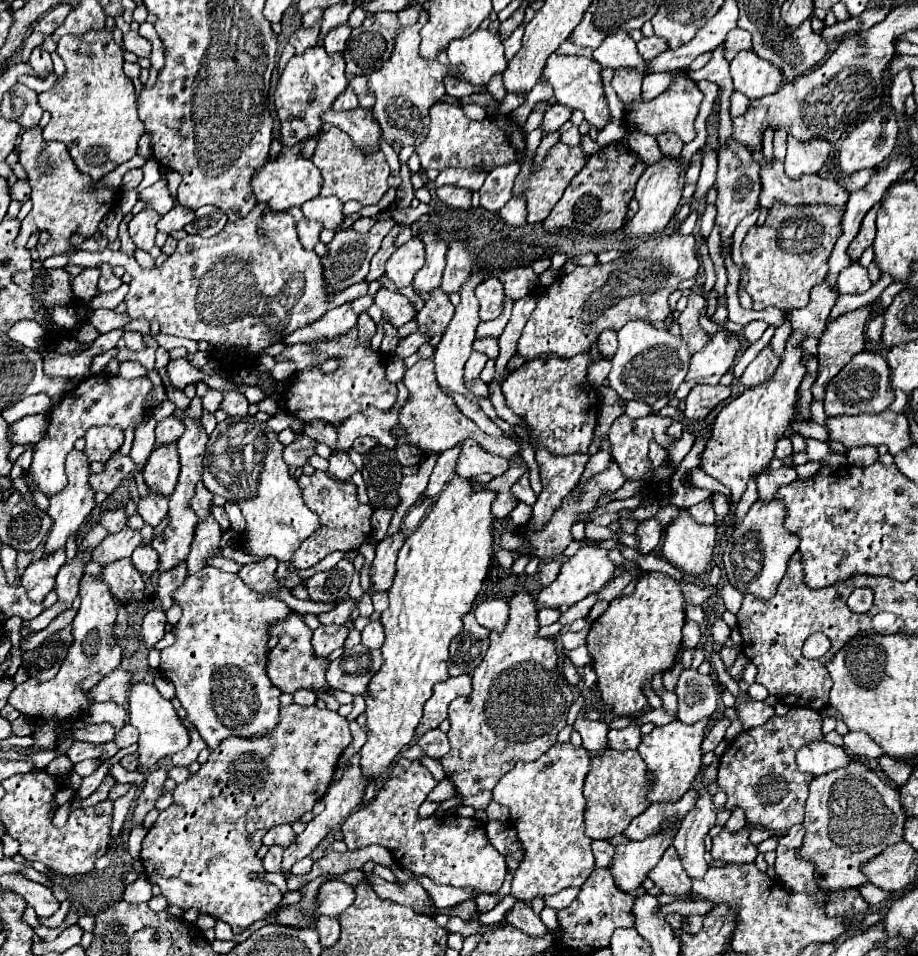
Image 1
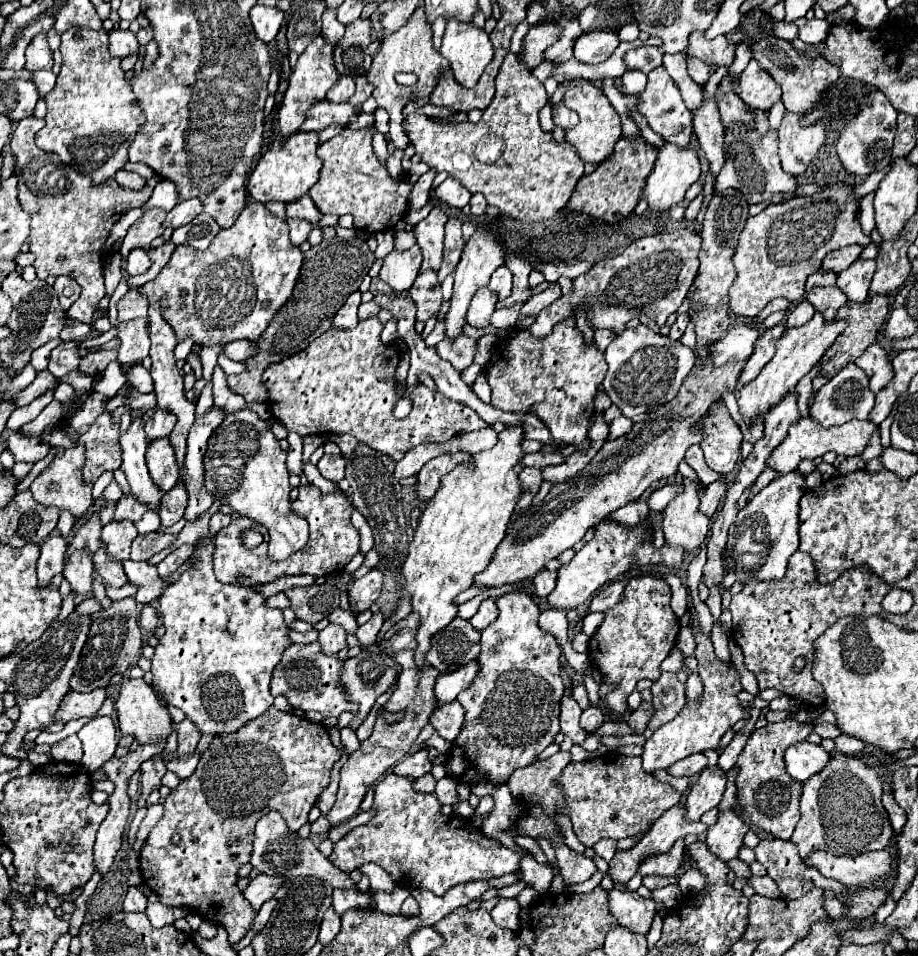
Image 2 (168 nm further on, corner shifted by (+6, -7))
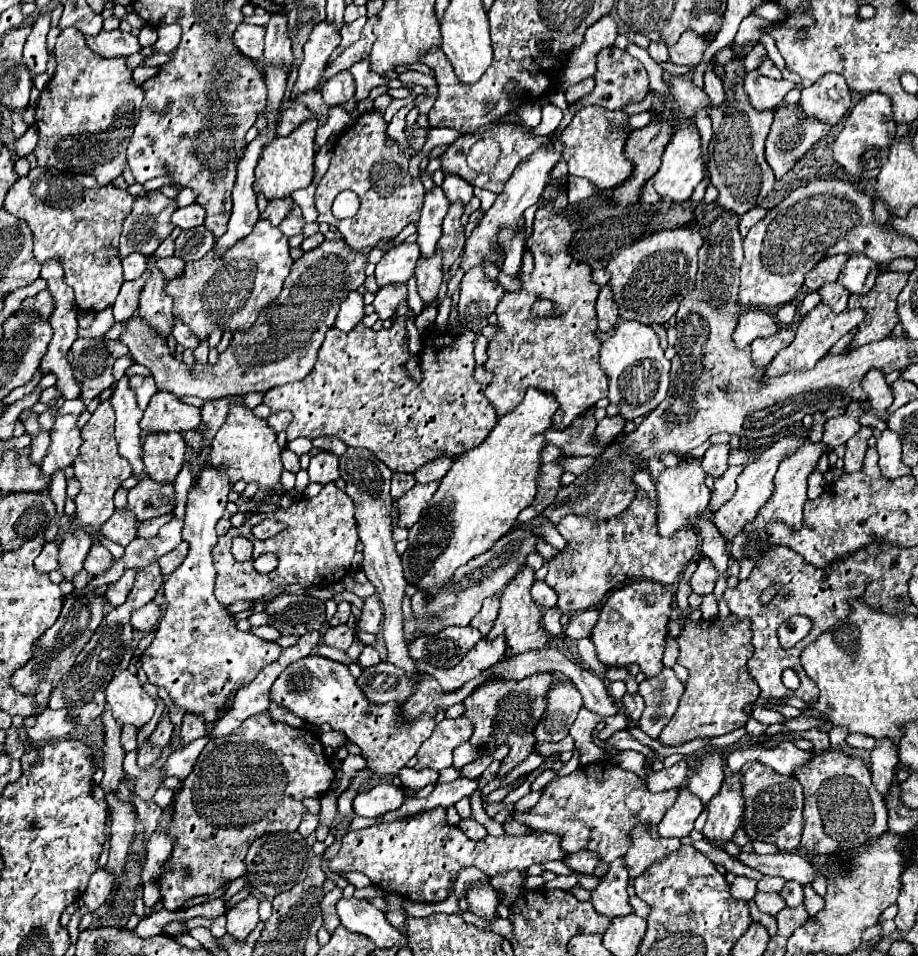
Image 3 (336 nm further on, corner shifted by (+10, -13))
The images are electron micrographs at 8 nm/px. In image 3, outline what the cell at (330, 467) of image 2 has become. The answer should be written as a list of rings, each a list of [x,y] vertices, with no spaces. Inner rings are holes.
[[[321,452],[311,458],[307,472],[311,482],[319,482],[319,484],[335,482],[339,478],[339,458],[331,452]]]

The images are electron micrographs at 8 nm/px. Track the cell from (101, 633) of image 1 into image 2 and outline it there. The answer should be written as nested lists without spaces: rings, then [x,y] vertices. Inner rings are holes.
[[[77,550],[67,558],[63,576],[69,580],[71,588],[77,594],[91,592],[91,580],[93,580],[91,574],[93,574],[93,562],[91,562],[91,554],[87,550]]]

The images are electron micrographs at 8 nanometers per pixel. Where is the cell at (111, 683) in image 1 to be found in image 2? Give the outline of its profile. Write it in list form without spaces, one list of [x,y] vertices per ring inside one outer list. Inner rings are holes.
[[[93,690],[89,694],[71,692],[63,698],[59,710],[55,712],[55,722],[67,724],[69,720],[79,720],[79,718],[85,718],[85,716],[93,716],[101,708],[103,700],[105,700],[105,692],[101,692],[101,690]]]

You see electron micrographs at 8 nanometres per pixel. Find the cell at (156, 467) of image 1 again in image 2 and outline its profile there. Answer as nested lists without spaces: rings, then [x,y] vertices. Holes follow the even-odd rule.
[[[169,438],[153,440],[147,448],[147,466],[153,476],[153,482],[167,492],[179,480],[179,464],[175,460],[175,450]]]

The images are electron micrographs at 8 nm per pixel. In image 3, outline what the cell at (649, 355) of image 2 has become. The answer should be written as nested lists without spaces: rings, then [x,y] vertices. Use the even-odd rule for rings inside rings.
[[[623,320],[615,326],[615,334],[601,344],[601,368],[609,378],[609,402],[619,408],[625,420],[635,420],[655,410],[667,396],[671,362],[665,358],[659,338],[651,326],[635,320]]]

